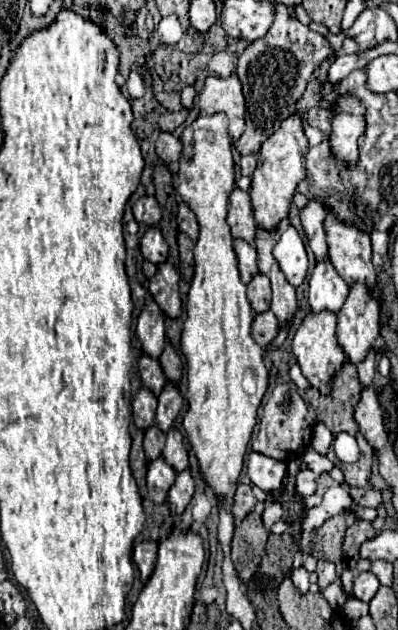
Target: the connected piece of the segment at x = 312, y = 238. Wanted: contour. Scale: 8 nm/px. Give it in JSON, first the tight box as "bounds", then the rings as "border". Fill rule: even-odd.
{"bounds":[301,201,327,259],"border":[[[307,201],[307,205],[301,209],[301,225],[307,235],[309,247],[315,253],[317,259],[327,259],[327,243],[325,243],[325,231],[323,231],[323,219],[325,209],[319,205],[319,201]]]}

